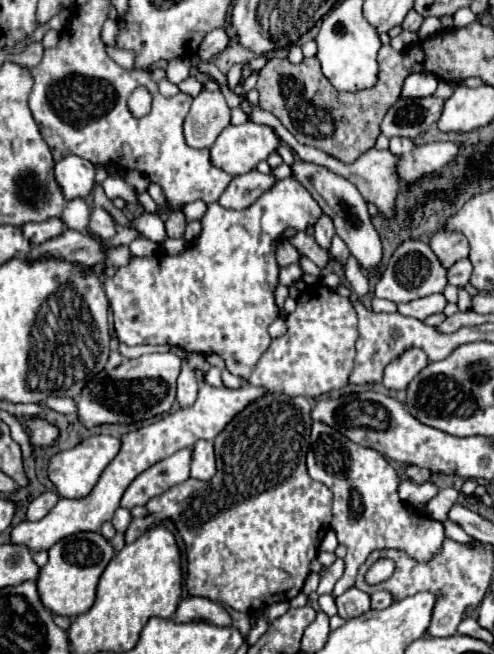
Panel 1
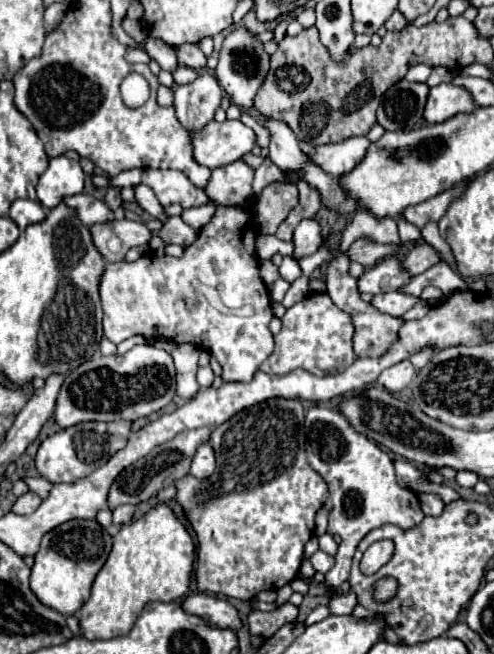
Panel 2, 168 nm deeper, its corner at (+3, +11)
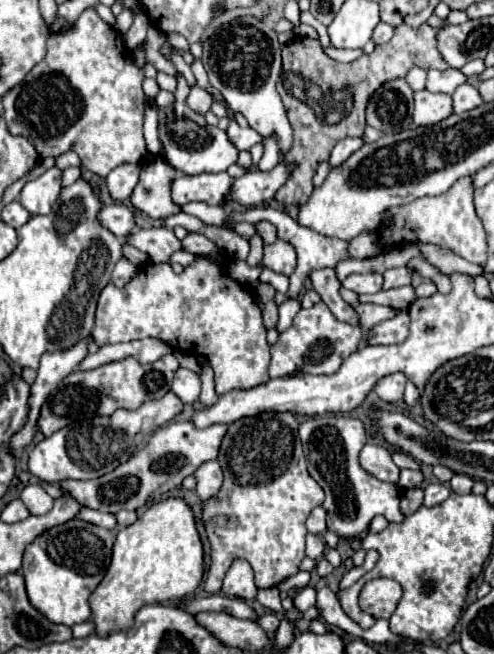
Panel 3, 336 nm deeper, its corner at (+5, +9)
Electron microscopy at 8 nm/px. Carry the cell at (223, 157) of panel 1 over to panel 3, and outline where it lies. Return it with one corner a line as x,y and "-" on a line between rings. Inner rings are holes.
183,75
177,77
177,91
175,103
169,107
159,109
159,141
163,147
163,157
175,171
185,175
199,175
199,173
221,173
227,171
229,165
237,161
239,151
227,139
227,133
219,127
211,127
205,123
205,117
189,109
185,103
189,93
189,85

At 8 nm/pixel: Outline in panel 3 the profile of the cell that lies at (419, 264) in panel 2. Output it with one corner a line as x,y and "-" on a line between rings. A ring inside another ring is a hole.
397,267
397,269
385,271
383,273
383,279
385,279
383,281
383,289
395,289
395,287
409,285
411,277
413,277
413,273
407,267

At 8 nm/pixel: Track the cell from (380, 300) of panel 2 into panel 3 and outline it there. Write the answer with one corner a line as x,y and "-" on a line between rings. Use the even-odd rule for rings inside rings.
365,303
365,305
357,305
355,313
359,317
359,327
363,331
369,331
373,325
391,319
395,315
393,307
381,307
381,305
373,305
373,303

